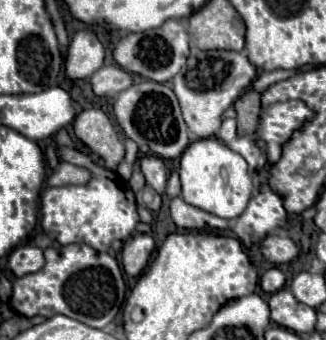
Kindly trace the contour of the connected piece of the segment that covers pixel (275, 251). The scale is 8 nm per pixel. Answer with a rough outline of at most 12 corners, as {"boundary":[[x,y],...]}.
{"boundary":[[267,235],[261,253],[271,263],[289,263],[297,245],[289,237]]}

